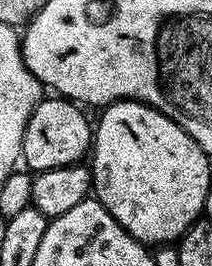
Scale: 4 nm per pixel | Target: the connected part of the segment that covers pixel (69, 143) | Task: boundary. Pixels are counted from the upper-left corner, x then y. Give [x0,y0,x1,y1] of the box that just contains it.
[21,97,93,172]

